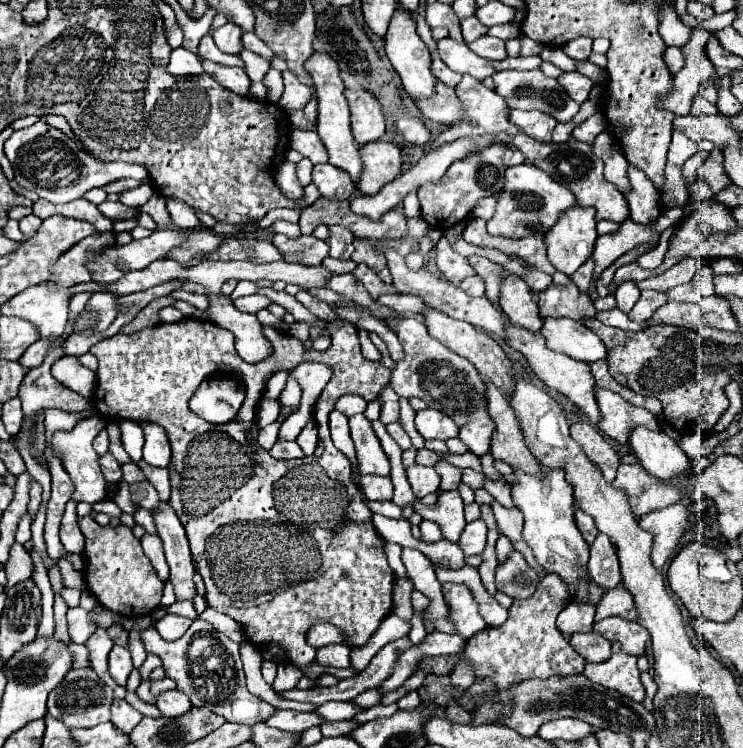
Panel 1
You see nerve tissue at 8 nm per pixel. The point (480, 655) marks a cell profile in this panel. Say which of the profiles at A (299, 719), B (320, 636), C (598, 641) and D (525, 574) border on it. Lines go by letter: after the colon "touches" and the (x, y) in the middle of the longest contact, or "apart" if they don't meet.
A: apart
B: apart
C: touches (576, 651)
D: touches (532, 594)

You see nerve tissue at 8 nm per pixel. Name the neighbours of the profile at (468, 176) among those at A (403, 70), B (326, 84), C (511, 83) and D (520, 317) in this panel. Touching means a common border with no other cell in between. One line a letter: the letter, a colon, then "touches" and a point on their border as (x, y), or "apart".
A: apart
B: apart
C: apart
D: apart

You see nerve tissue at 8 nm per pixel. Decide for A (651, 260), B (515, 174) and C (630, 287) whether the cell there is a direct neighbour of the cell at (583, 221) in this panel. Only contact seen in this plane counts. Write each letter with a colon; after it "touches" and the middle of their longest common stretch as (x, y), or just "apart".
A: apart
B: touches (559, 218)
C: apart

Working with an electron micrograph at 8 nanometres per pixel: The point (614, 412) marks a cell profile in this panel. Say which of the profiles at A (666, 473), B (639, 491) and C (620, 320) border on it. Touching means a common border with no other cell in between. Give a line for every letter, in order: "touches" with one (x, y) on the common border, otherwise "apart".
A: touches (644, 427)
B: apart
C: apart

